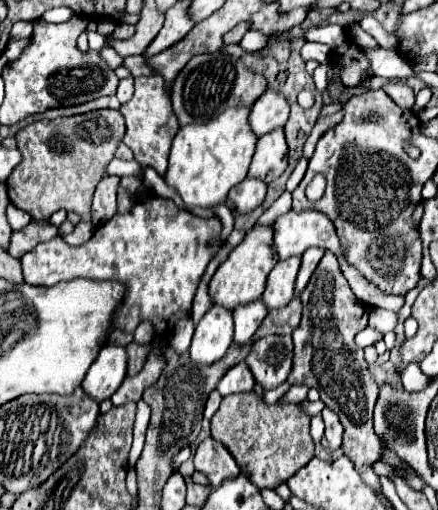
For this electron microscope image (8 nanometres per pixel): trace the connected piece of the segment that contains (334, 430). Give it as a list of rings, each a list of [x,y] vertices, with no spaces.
[[[323,408],[321,416],[323,416],[323,420],[325,420],[325,438],[327,438],[327,442],[329,442],[329,448],[331,448],[331,450],[337,450],[337,448],[341,446],[343,426],[341,426],[337,414],[335,414],[333,410],[329,410],[329,408]]]

